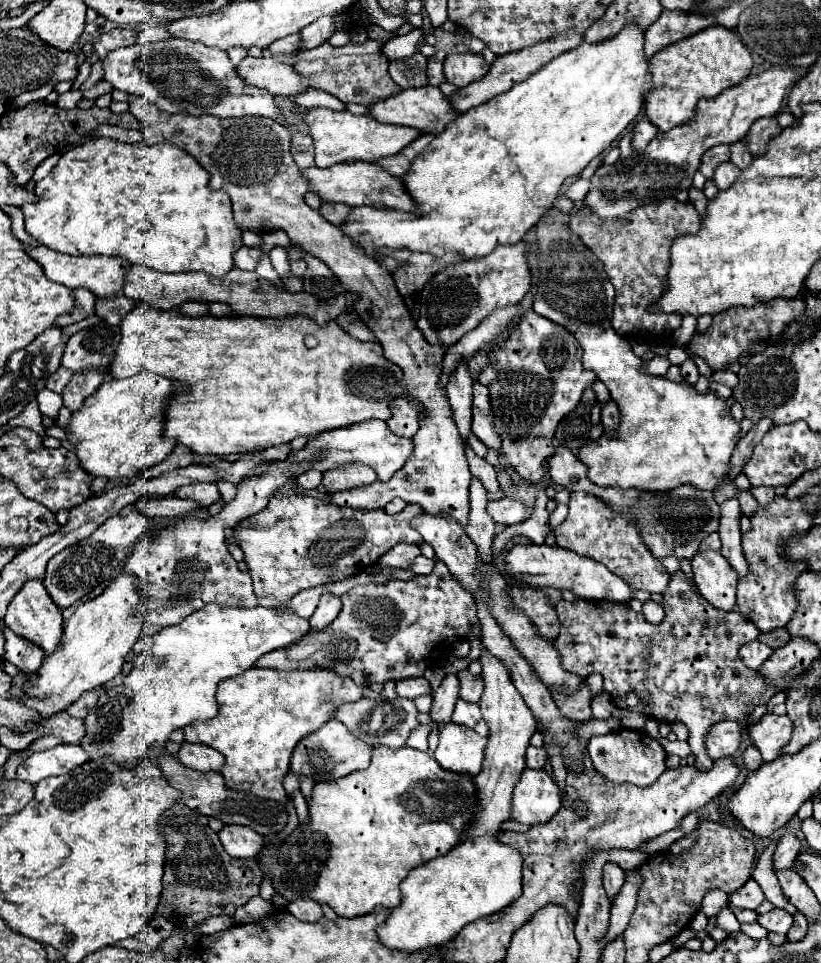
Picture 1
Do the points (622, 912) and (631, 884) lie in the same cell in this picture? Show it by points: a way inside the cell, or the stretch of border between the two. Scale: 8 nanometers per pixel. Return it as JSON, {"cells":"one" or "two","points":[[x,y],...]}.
{"cells":"one","points":[[629,898]]}

